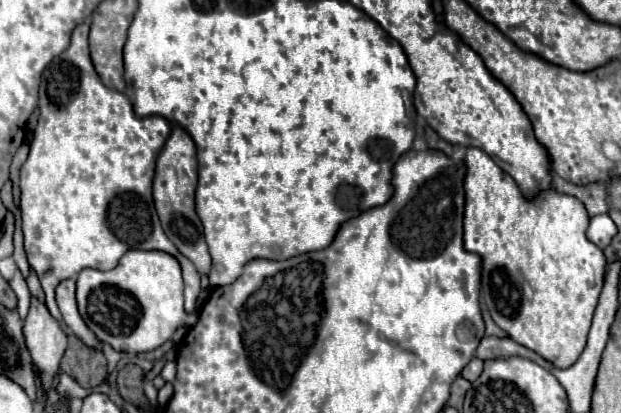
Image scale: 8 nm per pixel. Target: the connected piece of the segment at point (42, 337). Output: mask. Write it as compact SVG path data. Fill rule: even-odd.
M31 297L31 309L23 325L23 335L33 363L41 373L43 387L47 389L67 349L67 335L61 323L49 313L47 305L37 297Z

